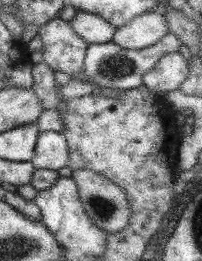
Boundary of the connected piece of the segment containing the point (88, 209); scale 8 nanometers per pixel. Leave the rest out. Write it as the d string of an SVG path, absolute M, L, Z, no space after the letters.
M87 169L72 170L71 179L77 187L81 207L91 225L107 234L115 234L129 224L127 193L105 179L101 173Z

